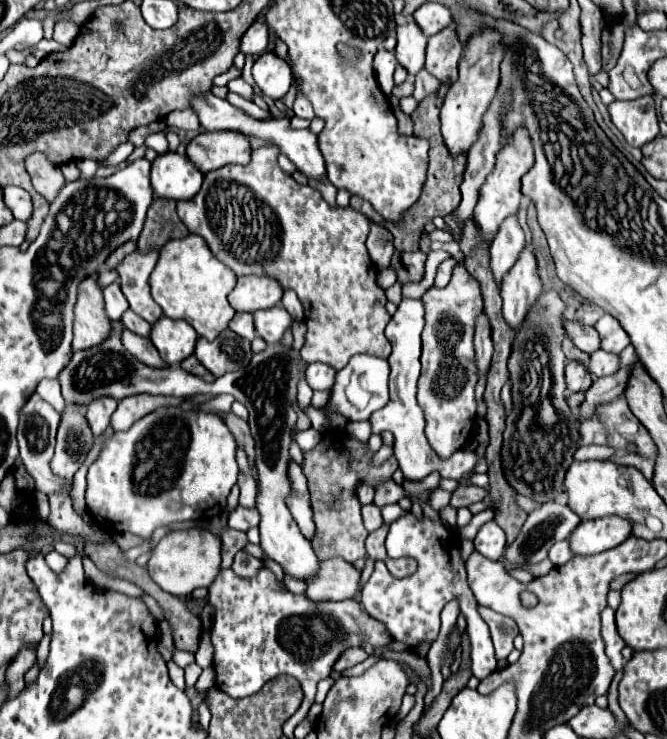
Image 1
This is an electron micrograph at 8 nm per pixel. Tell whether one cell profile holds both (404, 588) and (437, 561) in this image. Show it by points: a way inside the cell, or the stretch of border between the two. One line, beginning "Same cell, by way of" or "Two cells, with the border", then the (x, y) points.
Same cell, by way of (431, 585)

